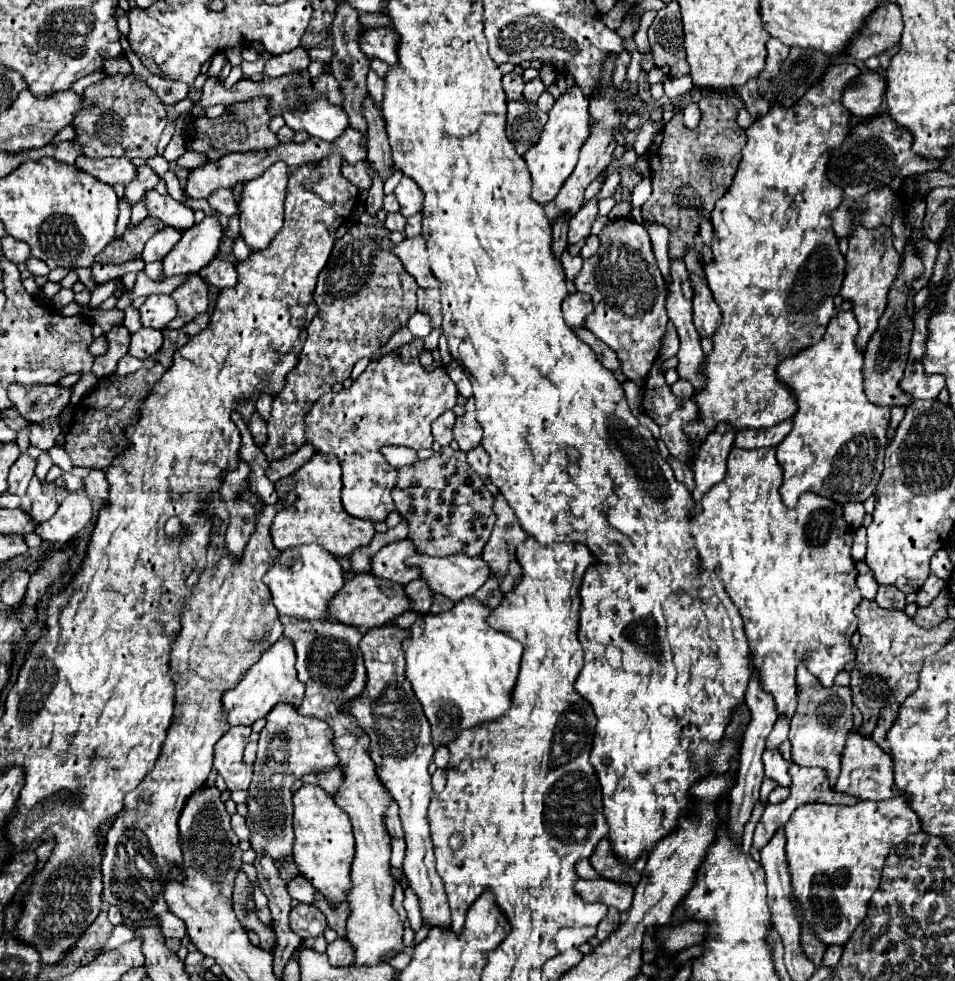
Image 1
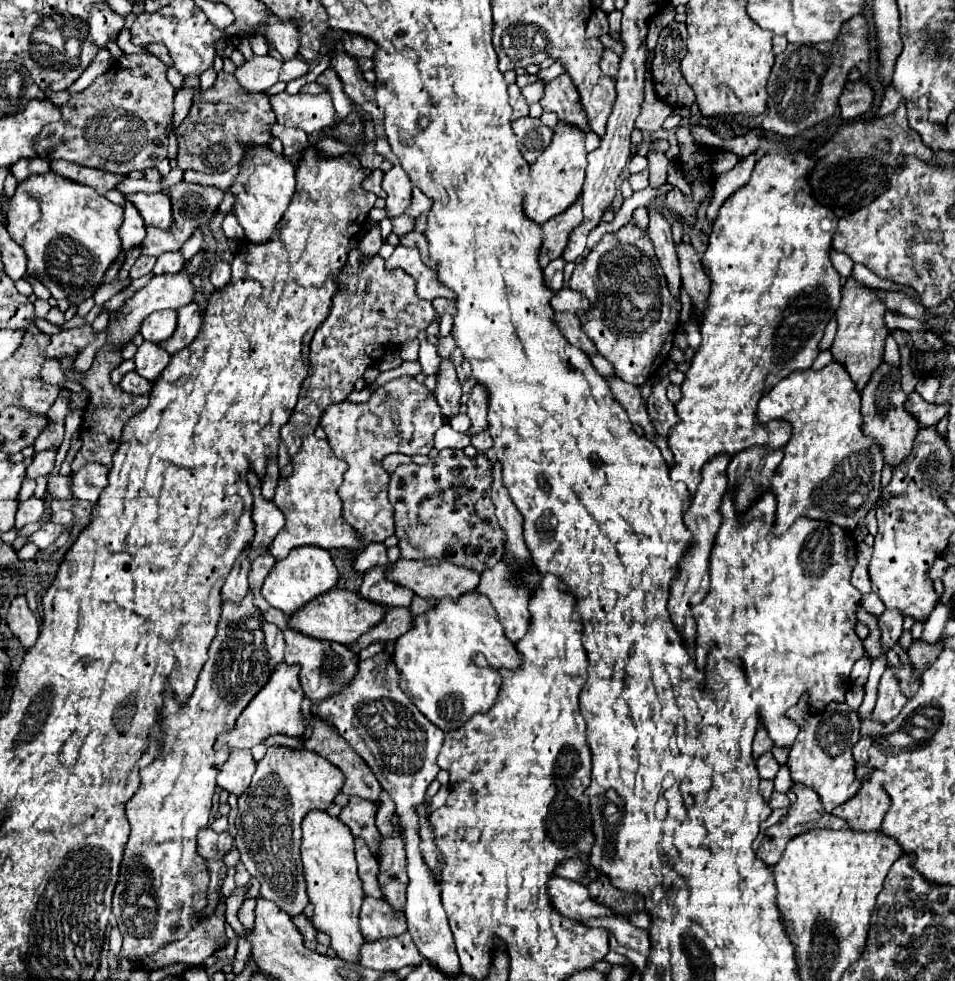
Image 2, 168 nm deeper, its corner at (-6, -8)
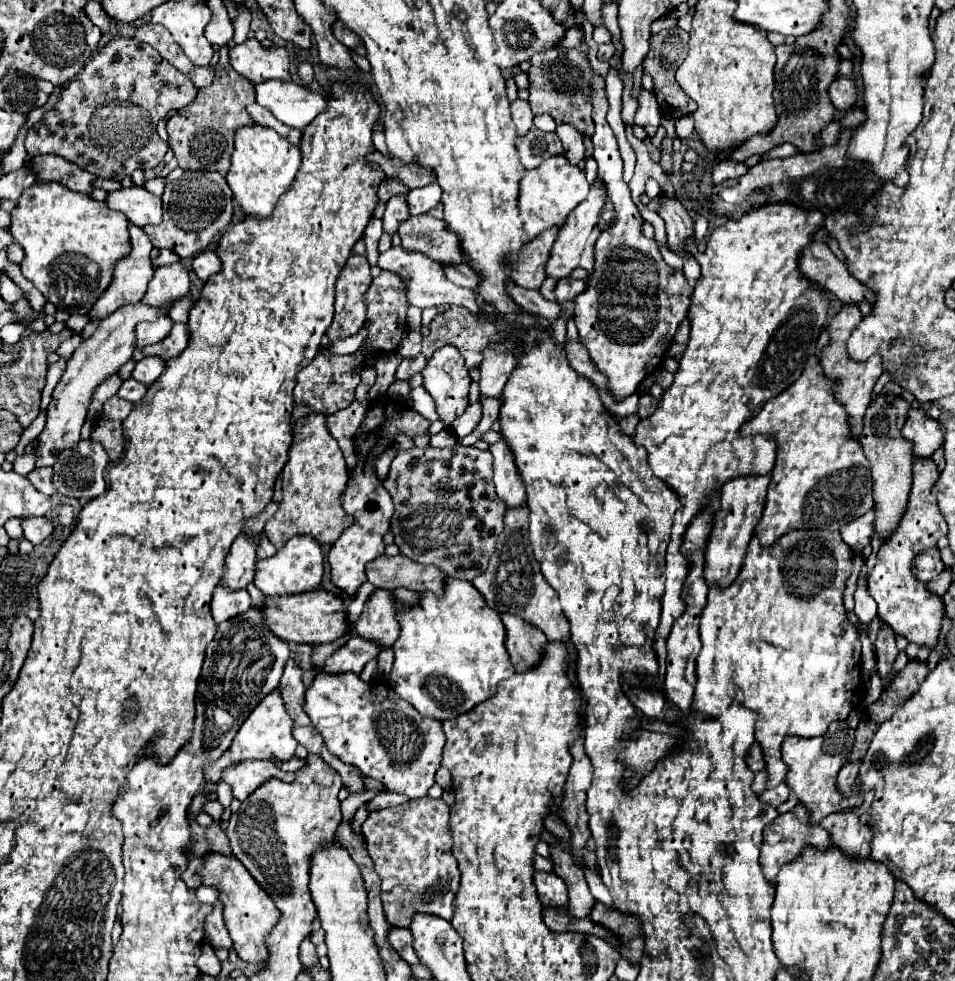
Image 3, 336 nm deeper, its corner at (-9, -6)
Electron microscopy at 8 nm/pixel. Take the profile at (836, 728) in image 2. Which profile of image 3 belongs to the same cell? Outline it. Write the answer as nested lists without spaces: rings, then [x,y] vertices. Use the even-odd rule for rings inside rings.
[[[845,720],[831,722],[827,734],[823,734],[823,736],[815,736],[815,738],[789,736],[789,738],[785,738],[785,742],[781,746],[783,762],[789,766],[789,772],[785,776],[785,782],[797,794],[799,804],[803,804],[809,810],[811,826],[819,824],[829,814],[843,812],[843,810],[849,810],[849,808],[855,808],[855,806],[861,804],[859,796],[843,798],[837,792],[837,788],[835,788],[837,772],[841,770],[845,758],[849,756],[853,744],[855,744],[855,730],[849,732],[849,724]]]

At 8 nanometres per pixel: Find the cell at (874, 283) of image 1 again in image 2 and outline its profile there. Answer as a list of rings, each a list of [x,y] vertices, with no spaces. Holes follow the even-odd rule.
[[[850,276],[842,288],[842,302],[836,310],[838,318],[838,332],[832,344],[834,360],[840,360],[850,378],[856,382],[856,388],[864,388],[872,372],[878,368],[878,364],[884,358],[884,340],[888,336],[888,326],[884,322],[886,308],[880,304],[880,296],[876,296],[876,288],[864,286],[854,276]]]

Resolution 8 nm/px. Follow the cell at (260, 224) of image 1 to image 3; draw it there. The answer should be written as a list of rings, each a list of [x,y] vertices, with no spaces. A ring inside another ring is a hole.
[[[251,124],[235,132],[235,150],[231,156],[231,168],[227,182],[233,190],[235,200],[247,214],[267,218],[273,212],[279,196],[289,188],[301,166],[301,150],[289,140],[281,138],[273,128]]]

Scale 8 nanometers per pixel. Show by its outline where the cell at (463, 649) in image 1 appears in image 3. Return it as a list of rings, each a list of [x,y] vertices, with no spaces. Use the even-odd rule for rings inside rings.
[[[447,576],[445,590],[441,596],[431,592],[419,594],[419,602],[409,610],[401,610],[397,622],[401,626],[401,636],[393,646],[395,662],[389,684],[403,700],[411,702],[419,714],[437,720],[447,720],[465,714],[483,700],[491,698],[501,680],[515,674],[515,668],[503,644],[505,626],[501,622],[501,616],[483,602],[479,590],[475,590],[475,586],[467,580]]]

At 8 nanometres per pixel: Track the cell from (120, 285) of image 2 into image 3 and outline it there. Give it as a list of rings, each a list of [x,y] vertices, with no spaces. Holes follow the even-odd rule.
[[[181,262],[155,268],[155,274],[149,282],[147,294],[143,296],[143,304],[151,308],[167,306],[185,298],[189,292],[189,272]]]

